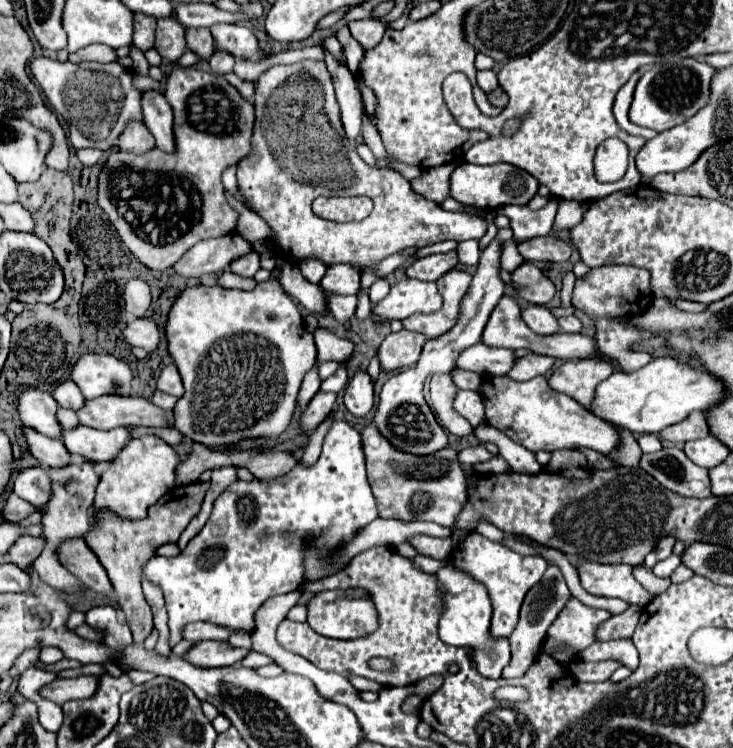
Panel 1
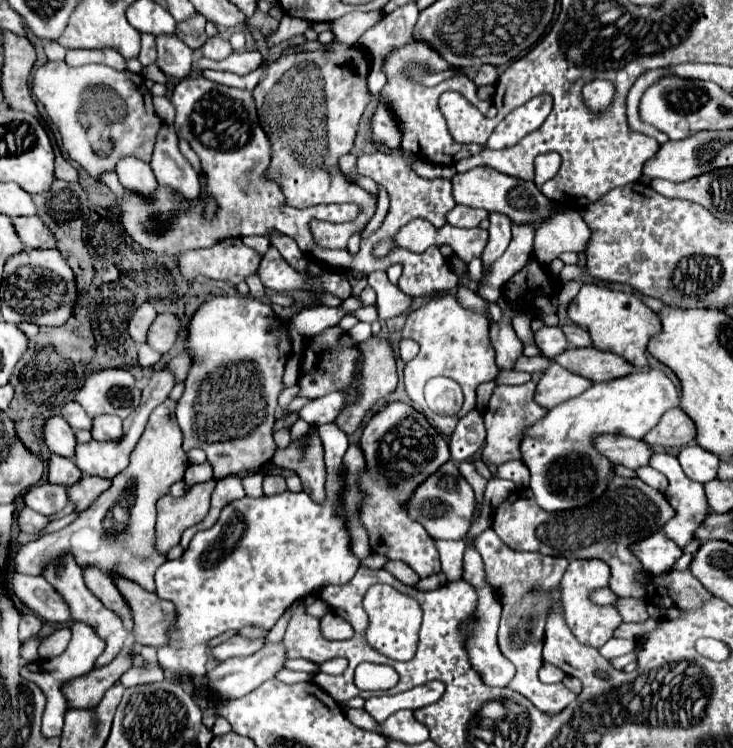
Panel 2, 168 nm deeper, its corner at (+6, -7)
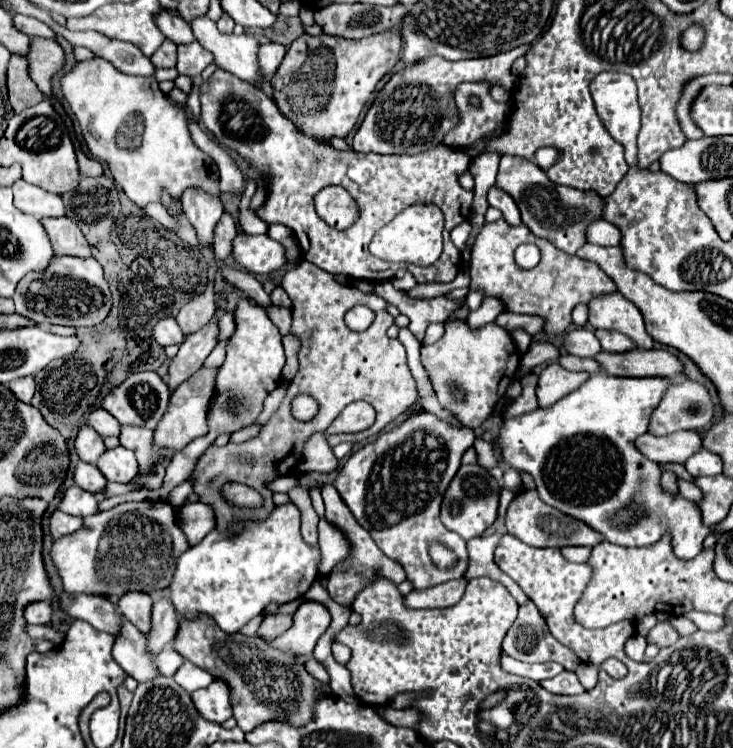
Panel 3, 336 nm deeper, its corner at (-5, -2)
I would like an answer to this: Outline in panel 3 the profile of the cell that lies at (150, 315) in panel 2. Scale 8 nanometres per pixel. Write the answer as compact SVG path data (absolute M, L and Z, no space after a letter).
M161 318L157 322L157 326L153 326L153 332L151 332L153 340L161 346L167 346L167 344L181 344L183 342L183 332L181 328L177 326L175 318Z

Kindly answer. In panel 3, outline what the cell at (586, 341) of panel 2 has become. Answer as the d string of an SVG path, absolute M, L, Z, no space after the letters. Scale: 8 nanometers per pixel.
M595 330L595 334L597 334L597 338L601 342L601 348L605 352L627 352L627 350L635 348L635 344L627 336L619 334L619 332L613 332L613 330Z

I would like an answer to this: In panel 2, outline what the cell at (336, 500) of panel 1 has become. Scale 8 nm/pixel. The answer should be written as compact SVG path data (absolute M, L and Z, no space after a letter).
M326 423L316 428L324 448L326 467L326 501L312 503L308 495L300 493L280 493L272 497L244 497L226 505L214 527L200 531L192 537L188 549L180 559L166 561L156 571L156 593L160 599L170 599L176 605L178 621L176 631L172 631L168 647L158 649L158 661L164 669L166 679L196 679L206 671L208 661L208 641L222 635L228 629L242 629L244 625L260 625L264 629L274 627L280 615L298 599L306 597L312 589L320 585L344 585L356 573L360 561L350 551L350 537L340 515L336 515L340 499L340 463L348 449L348 437L336 431L334 423Z

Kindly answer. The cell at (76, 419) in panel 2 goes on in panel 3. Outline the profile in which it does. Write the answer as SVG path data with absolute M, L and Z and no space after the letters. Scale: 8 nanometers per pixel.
M95 408L89 412L89 426L95 428L101 436L119 436L119 422L107 414L103 408Z

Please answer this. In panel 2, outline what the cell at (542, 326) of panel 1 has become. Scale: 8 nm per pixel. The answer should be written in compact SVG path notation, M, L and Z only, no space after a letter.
M542 327L536 337L534 337L536 345L542 349L542 353L550 359L554 359L556 355L564 353L570 345L568 345L568 339L566 335L562 333L560 327Z

